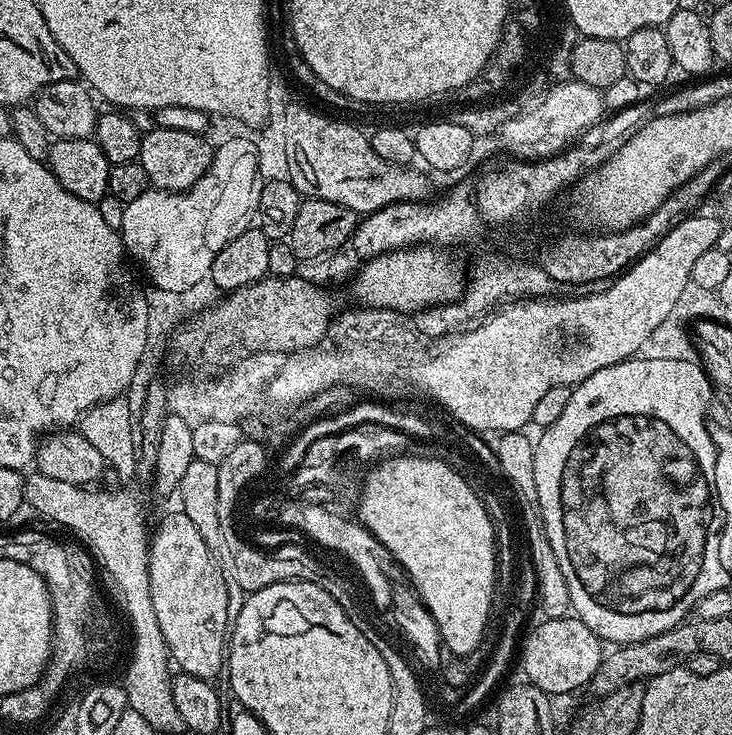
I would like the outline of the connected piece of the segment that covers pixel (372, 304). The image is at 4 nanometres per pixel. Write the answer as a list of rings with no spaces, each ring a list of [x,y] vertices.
[[[417,246],[398,249],[395,252],[388,252],[383,256],[369,259],[356,272],[351,281],[352,292],[356,295],[357,305],[365,308],[388,309],[390,311],[415,314],[426,308],[433,308],[439,304],[449,304],[459,300],[465,292],[466,272],[460,269],[456,260],[451,260],[448,253],[440,246]]]

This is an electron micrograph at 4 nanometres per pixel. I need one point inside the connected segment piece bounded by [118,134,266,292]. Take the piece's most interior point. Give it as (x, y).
(175, 236)

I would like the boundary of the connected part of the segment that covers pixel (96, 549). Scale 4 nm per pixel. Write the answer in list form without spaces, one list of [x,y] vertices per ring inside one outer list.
[[[33,471],[24,482],[24,504],[41,512],[48,520],[72,528],[72,532],[92,551],[95,563],[107,566],[115,573],[116,581],[131,594],[148,596],[148,546],[150,528],[144,525],[144,508],[136,496],[128,492],[95,492],[96,488],[71,485]]]

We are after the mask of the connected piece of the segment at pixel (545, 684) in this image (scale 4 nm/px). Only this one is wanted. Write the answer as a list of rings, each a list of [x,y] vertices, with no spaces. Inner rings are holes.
[[[569,614],[550,620],[541,619],[541,624],[522,640],[518,660],[524,663],[527,683],[542,689],[549,697],[557,698],[563,692],[572,692],[575,688],[583,689],[592,680],[598,662],[604,657],[606,648],[600,639],[575,615]]]

